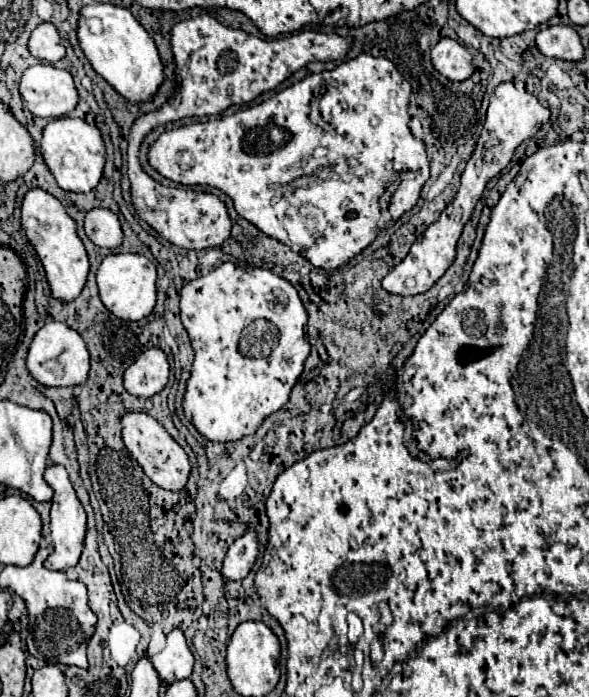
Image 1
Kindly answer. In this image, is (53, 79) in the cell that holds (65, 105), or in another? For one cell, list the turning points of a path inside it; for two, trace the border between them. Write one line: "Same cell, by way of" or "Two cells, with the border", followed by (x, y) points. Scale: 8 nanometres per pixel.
Same cell, by way of (61, 92)

